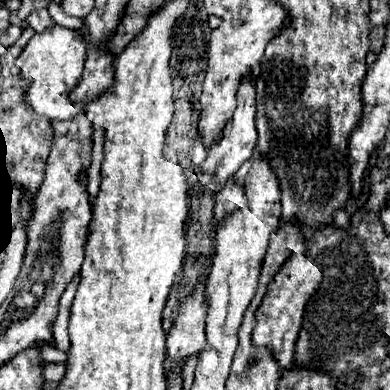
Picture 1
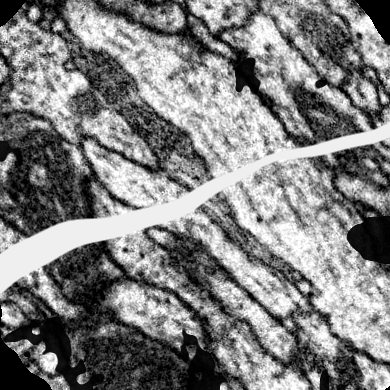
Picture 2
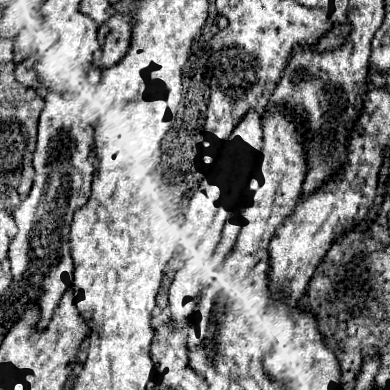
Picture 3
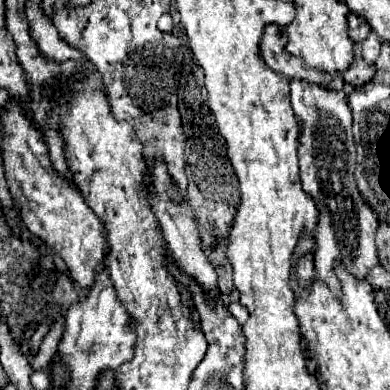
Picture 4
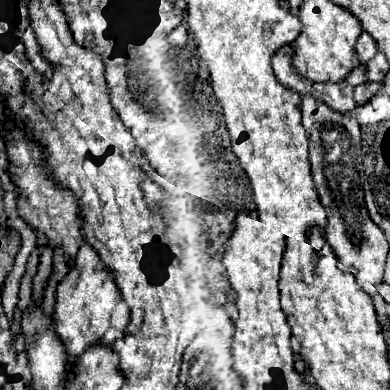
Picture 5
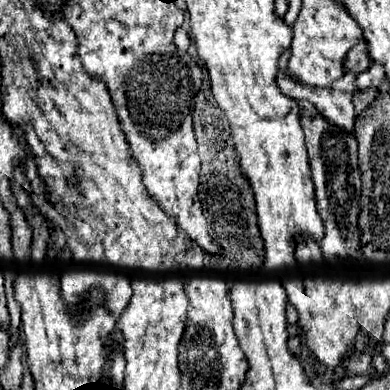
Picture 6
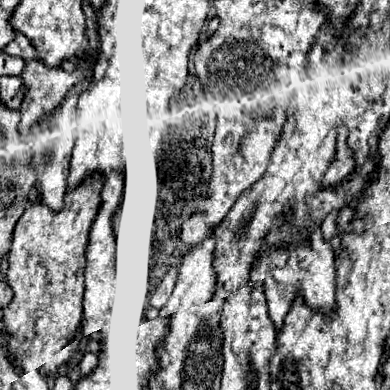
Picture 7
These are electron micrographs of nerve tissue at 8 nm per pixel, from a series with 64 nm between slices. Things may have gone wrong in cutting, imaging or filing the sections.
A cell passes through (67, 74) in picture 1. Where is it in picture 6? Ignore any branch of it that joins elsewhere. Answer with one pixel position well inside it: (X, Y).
(322, 34)

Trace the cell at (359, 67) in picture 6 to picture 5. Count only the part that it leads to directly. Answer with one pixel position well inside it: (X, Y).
(365, 48)

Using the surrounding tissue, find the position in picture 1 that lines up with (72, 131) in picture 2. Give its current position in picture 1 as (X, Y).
(251, 81)

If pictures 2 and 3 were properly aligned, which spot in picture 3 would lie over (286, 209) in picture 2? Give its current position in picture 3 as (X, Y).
(129, 252)

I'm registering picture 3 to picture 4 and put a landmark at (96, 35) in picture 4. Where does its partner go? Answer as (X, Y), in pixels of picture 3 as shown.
(290, 31)

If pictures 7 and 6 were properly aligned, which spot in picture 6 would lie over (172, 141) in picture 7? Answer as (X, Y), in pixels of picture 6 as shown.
(240, 158)

